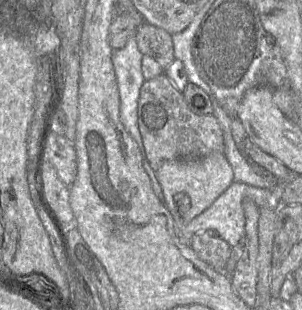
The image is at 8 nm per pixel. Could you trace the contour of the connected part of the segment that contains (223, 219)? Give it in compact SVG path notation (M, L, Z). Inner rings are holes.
M233 181L202 213L194 217L186 226L186 230L195 234L212 230L219 237L230 244L231 247L244 242L245 215L243 200L251 199L258 208L279 209L281 206L282 183L278 182L273 189L264 189L246 183Z

